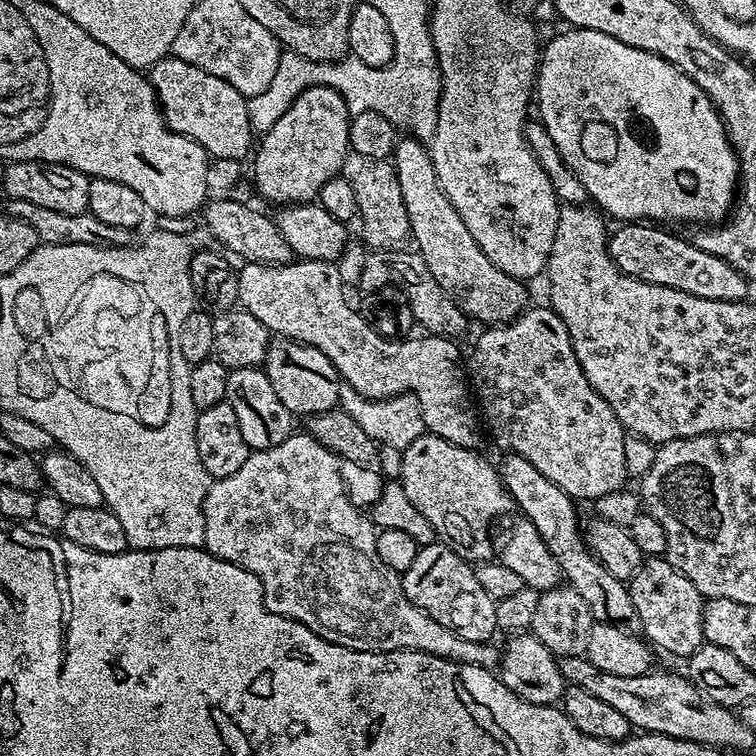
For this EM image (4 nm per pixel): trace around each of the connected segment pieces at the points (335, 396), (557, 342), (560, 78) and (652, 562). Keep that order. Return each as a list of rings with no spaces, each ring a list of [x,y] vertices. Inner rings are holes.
[[[272,338],[268,342],[268,353],[262,365],[265,374],[274,386],[274,394],[282,401],[282,406],[290,410],[293,417],[307,418],[328,412],[339,405],[339,390],[342,385],[336,367],[314,346],[306,346],[297,340]]]
[[[529,307],[509,324],[497,324],[483,329],[484,333],[477,338],[476,345],[472,348],[470,388],[474,393],[475,403],[482,413],[483,423],[486,425],[487,431],[488,428],[492,431],[492,436],[496,439],[498,447],[505,448],[503,450],[505,453],[526,458],[530,462],[530,466],[534,466],[541,474],[546,474],[546,478],[550,478],[550,482],[554,482],[554,486],[561,488],[573,500],[577,502],[583,502],[583,500],[595,502],[598,498],[602,498],[602,494],[614,494],[629,483],[630,477],[626,470],[626,446],[624,445],[626,433],[622,422],[618,422],[614,410],[610,410],[606,398],[602,398],[602,394],[598,394],[598,390],[594,390],[594,386],[590,386],[590,382],[574,354],[574,346],[570,334],[566,330],[566,322],[562,322],[562,318],[558,318],[558,314],[553,312],[551,307],[543,307]]]
[[[569,27],[567,30],[557,31],[556,37],[543,45],[534,85],[534,100],[535,103],[536,100],[540,103],[538,119],[544,123],[546,130],[550,130],[550,138],[554,138],[554,146],[558,146],[558,154],[562,154],[562,162],[566,162],[566,166],[574,170],[578,182],[586,186],[589,201],[601,213],[609,217],[612,215],[616,222],[720,222],[731,213],[738,195],[740,159],[736,156],[736,149],[732,147],[727,130],[724,129],[724,119],[720,117],[720,111],[713,106],[706,90],[702,90],[702,86],[698,86],[698,82],[691,80],[681,68],[666,62],[666,58],[650,54],[646,50],[638,50],[634,46],[626,46],[626,42],[618,42],[618,38],[610,38],[610,34],[602,34],[598,30]]]
[[[645,559],[638,574],[627,581],[627,586],[649,645],[660,647],[672,656],[687,658],[706,643],[702,630],[705,597],[701,596],[694,582],[690,582],[690,578],[686,578],[686,574],[682,574],[668,559]]]

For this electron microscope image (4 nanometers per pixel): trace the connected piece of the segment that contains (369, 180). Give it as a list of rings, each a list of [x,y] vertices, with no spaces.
[[[349,151],[344,159],[343,176],[358,198],[358,224],[364,227],[363,243],[372,250],[396,250],[410,236],[410,222],[406,206],[402,202],[402,186],[398,186],[398,174],[388,160],[362,158],[362,154]]]

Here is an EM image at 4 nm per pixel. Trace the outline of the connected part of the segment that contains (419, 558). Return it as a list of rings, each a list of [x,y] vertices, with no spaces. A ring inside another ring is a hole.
[[[433,542],[420,547],[410,570],[402,573],[404,593],[418,610],[430,614],[434,622],[442,622],[446,630],[454,630],[470,642],[485,642],[497,635],[496,601],[482,590],[476,577],[476,569],[471,563],[456,553],[444,542]]]

